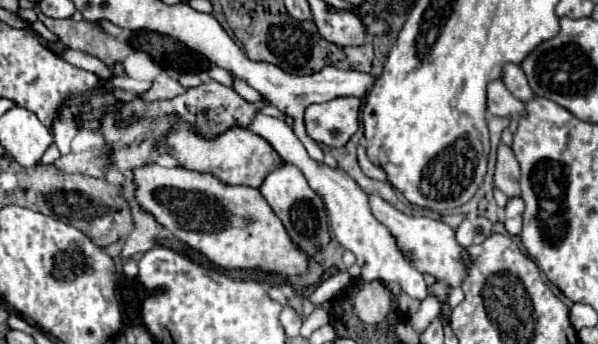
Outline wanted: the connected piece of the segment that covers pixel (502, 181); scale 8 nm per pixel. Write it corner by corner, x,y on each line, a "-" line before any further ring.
500,143
498,147
498,163
496,163
496,175
494,185
506,195
506,197
518,197
520,195
520,167
510,147

